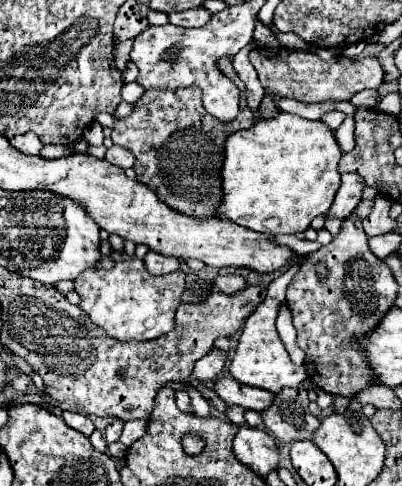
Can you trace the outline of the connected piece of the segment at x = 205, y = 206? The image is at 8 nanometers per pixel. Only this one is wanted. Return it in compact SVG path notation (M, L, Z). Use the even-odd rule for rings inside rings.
M239 81L239 89L243 93L241 97L241 111L231 123L219 123L219 119L211 117L201 101L201 89L175 89L175 91L145 91L143 97L135 103L135 111L115 121L115 129L111 133L111 139L115 145L125 147L135 155L135 173L137 181L147 185L167 207L175 209L177 213L207 219L217 217L217 209L223 203L223 153L225 153L225 141L231 133L239 129L249 129L253 125L253 113L245 101L245 85Z

